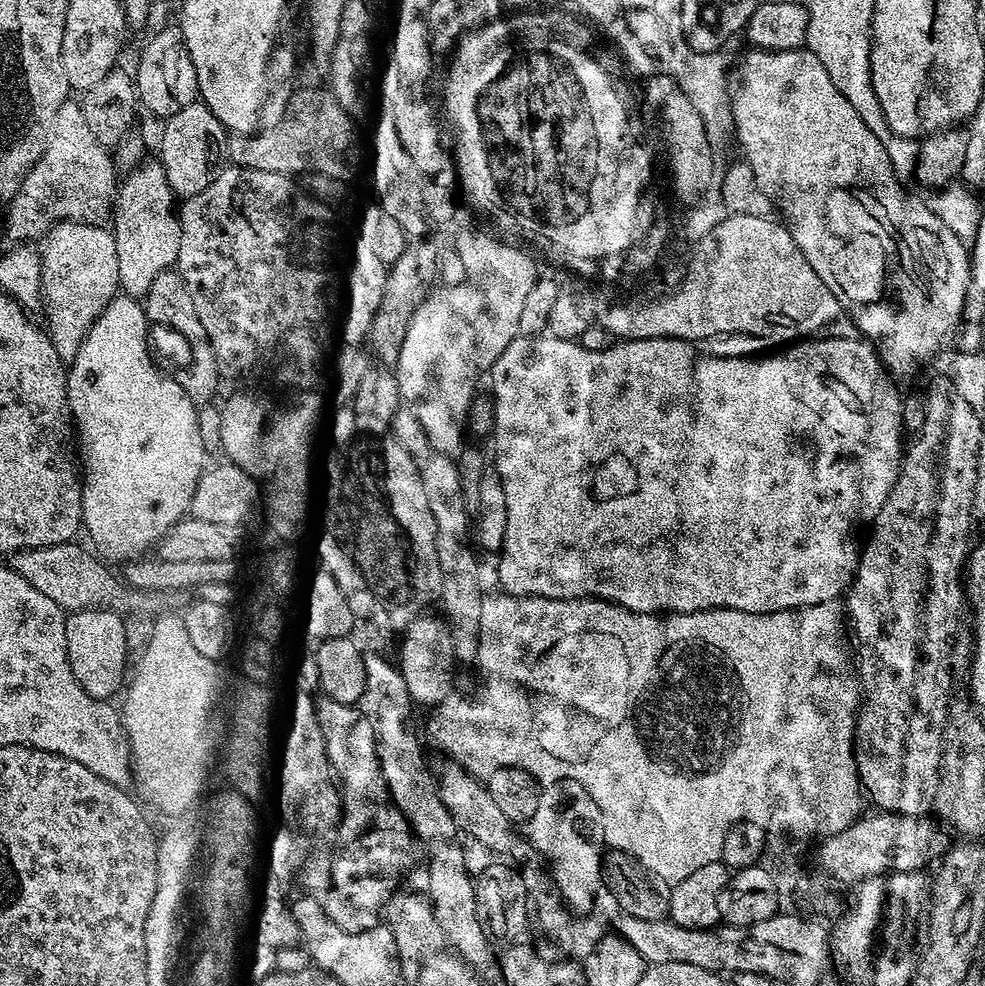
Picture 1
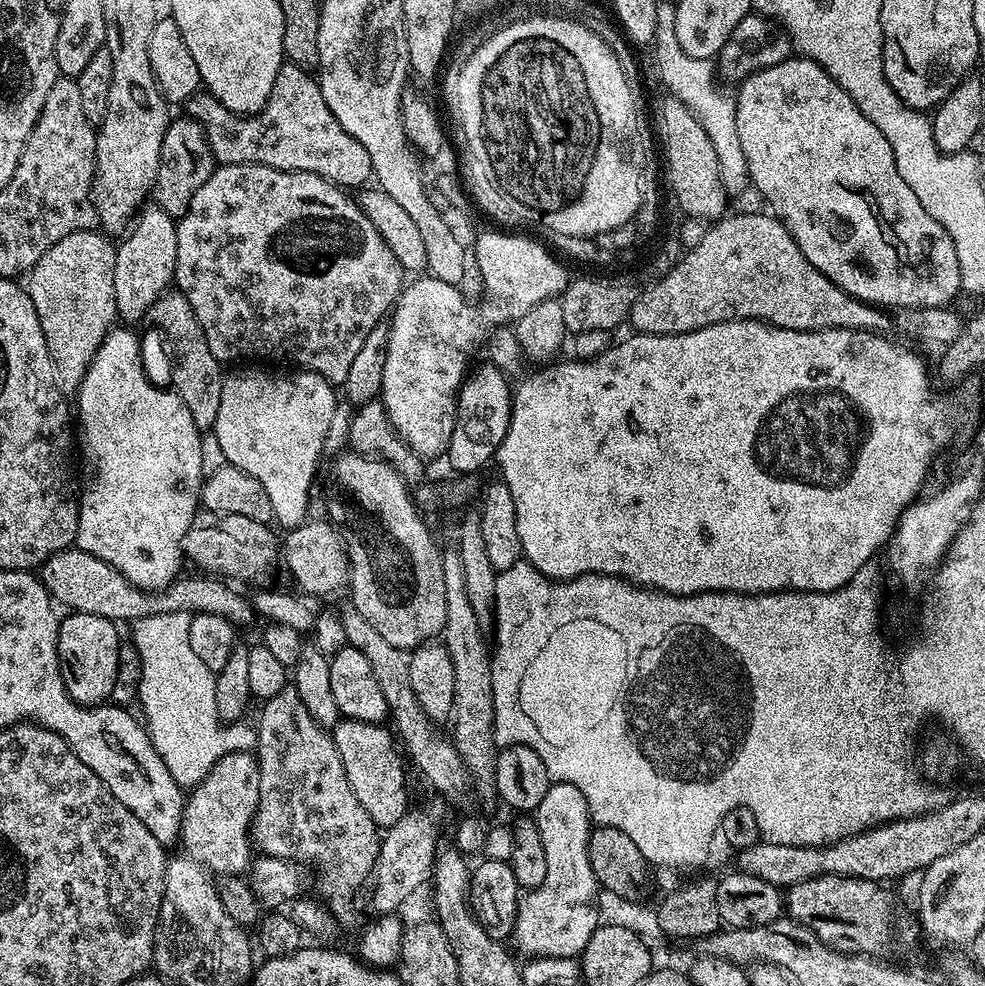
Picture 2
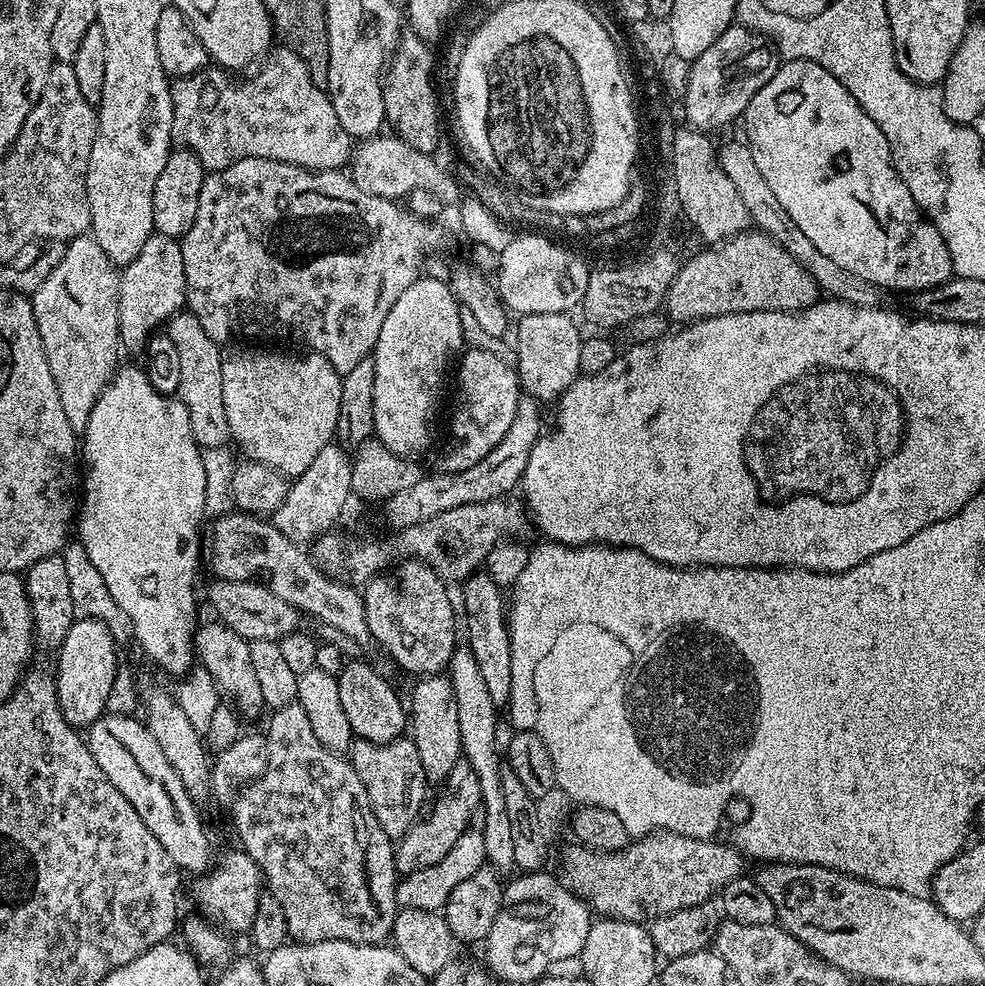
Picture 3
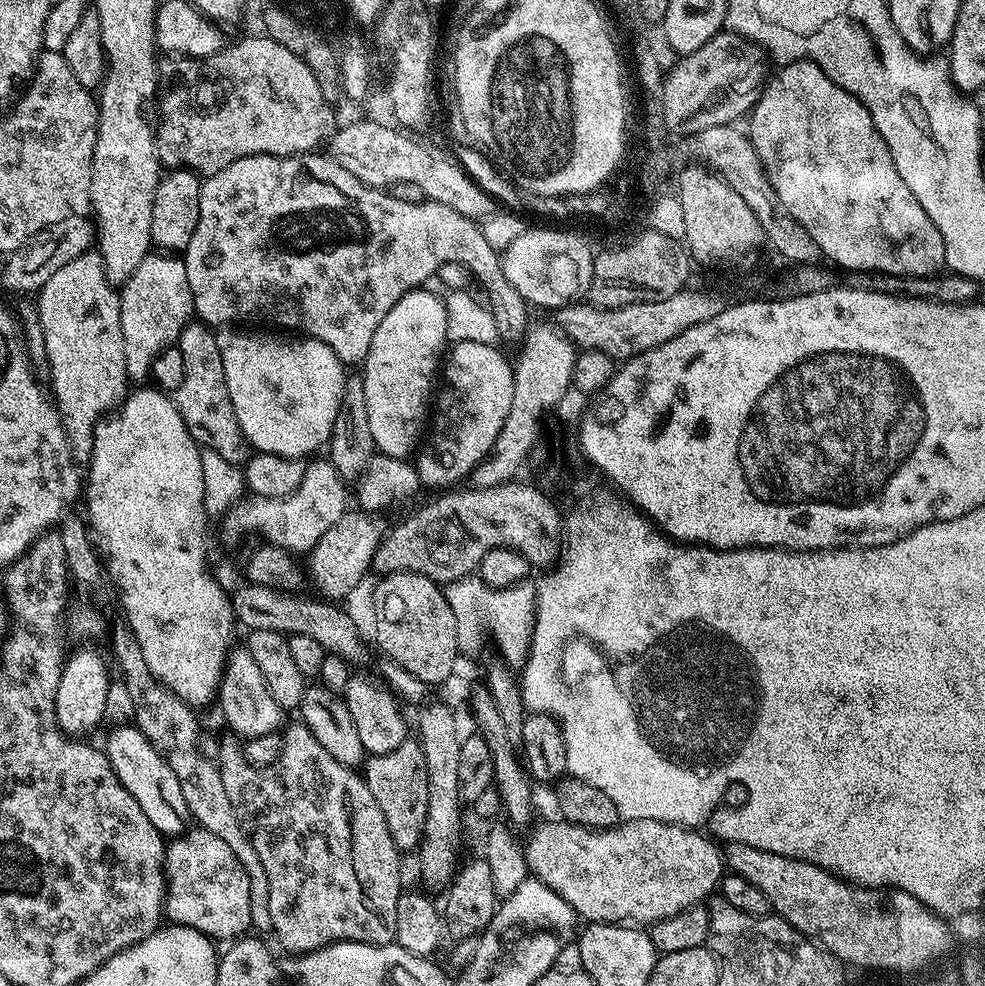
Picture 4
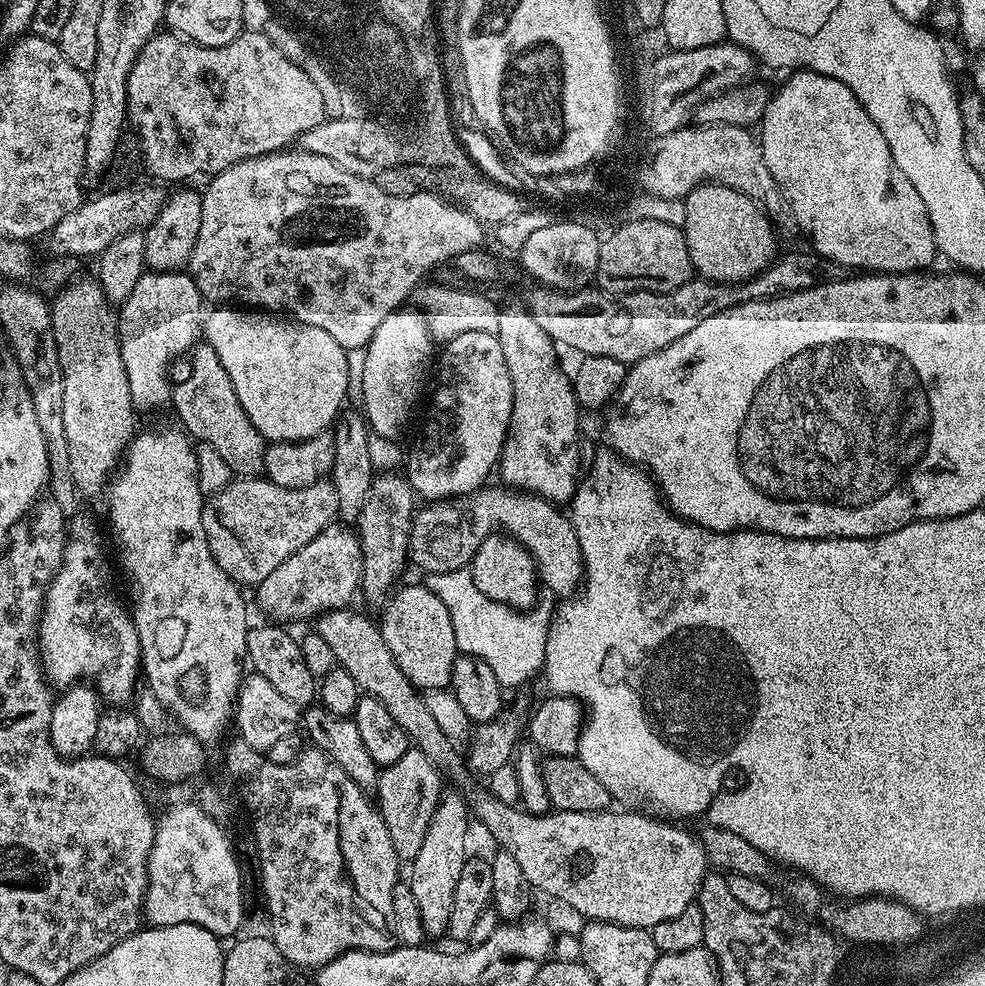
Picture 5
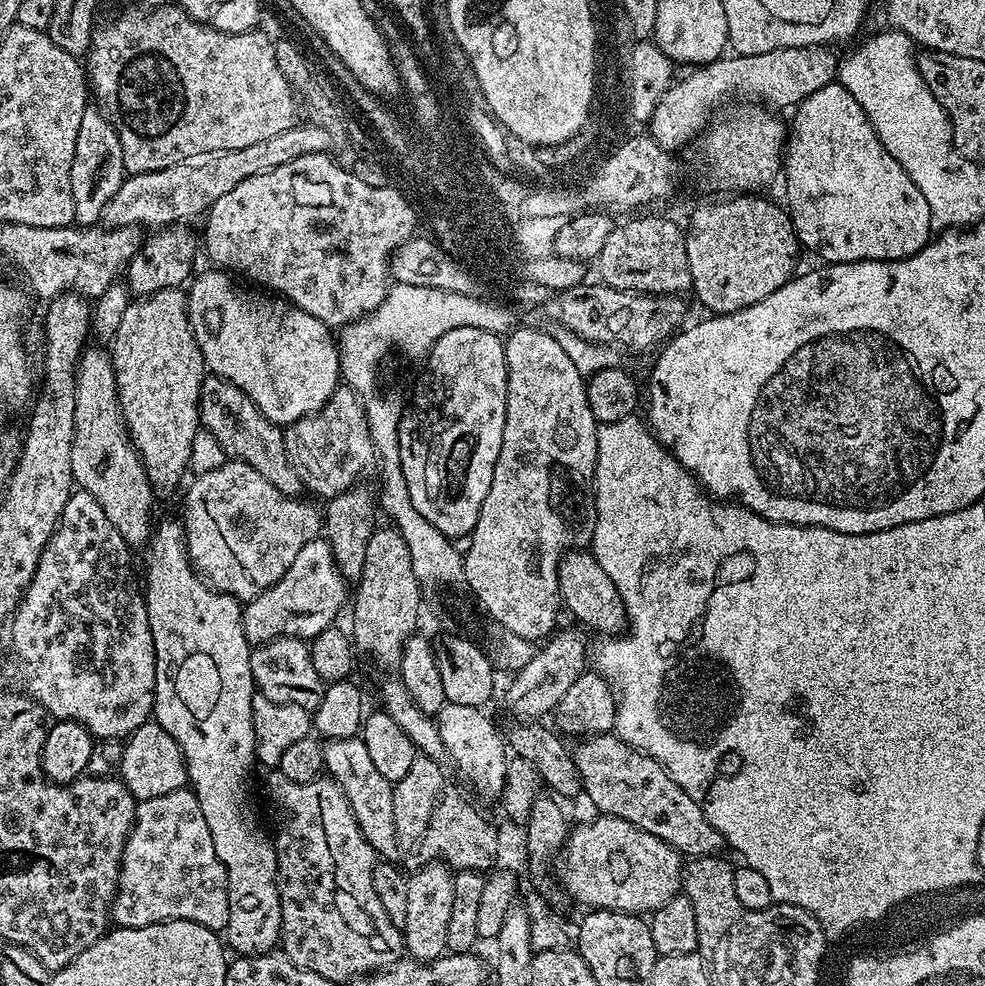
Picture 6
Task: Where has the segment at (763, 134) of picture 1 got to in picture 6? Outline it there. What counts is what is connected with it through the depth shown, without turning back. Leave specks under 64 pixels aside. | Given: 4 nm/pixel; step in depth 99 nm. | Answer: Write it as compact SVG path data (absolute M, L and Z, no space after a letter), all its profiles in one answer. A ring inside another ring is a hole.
M833 82L822 86L822 90L814 90L814 94L810 94L803 102L795 105L795 112L796 117L793 118L792 124L790 120L790 131L787 133L784 146L782 181L784 180L784 196L788 199L786 211L796 231L796 239L801 245L807 251L809 248L810 251L817 252L822 258L821 261L829 264L845 264L855 260L901 260L926 247L934 232L930 205L926 203L922 190L918 190L918 186L910 182L910 174L906 174L906 170L902 170L902 166L898 166L898 162L888 153L886 146L882 146L870 118L862 110L862 106L858 106L854 94L850 94L850 90L846 90L843 84Z

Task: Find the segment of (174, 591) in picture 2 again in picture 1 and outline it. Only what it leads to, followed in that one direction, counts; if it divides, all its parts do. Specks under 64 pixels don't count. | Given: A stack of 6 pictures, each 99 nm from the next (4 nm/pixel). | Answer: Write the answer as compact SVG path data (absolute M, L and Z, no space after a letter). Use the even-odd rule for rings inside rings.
M69 542L49 548L27 548L24 552L14 552L10 556L10 566L22 574L22 578L26 578L34 590L46 594L46 598L58 602L58 606L69 613L80 612L84 608L111 608L121 614L139 614L145 618L152 616L151 612L162 600L161 593L138 590L125 584L117 573L115 576L108 569L111 567L99 555L78 545Z

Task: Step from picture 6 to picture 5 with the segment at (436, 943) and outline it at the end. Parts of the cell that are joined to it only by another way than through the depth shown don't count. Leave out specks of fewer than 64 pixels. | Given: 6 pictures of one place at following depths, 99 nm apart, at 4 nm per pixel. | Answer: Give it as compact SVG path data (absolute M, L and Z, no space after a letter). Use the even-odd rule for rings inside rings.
M441 791L440 805L430 818L430 826L426 826L426 838L422 838L418 854L410 861L414 902L418 902L418 914L422 914L422 930L428 938L443 937L448 931L450 909L454 903L454 886L458 886L458 878L466 859L464 839L468 836L470 809L459 791L451 791Z

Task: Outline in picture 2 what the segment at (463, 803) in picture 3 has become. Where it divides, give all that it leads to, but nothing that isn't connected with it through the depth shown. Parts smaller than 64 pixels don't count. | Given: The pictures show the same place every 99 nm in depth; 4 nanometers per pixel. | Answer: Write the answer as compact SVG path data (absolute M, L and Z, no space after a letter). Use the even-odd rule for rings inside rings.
M436 798L427 808L420 806L413 807L408 810L403 820L400 820L394 826L390 826L383 833L380 841L380 857L376 859L376 864L372 868L370 877L370 889L368 900L372 903L372 908L376 914L399 913L400 907L411 898L412 894L424 883L431 881L432 872L435 868L436 854L440 846L438 842L438 834L440 832L438 822L442 821L446 816L447 803L440 798Z

